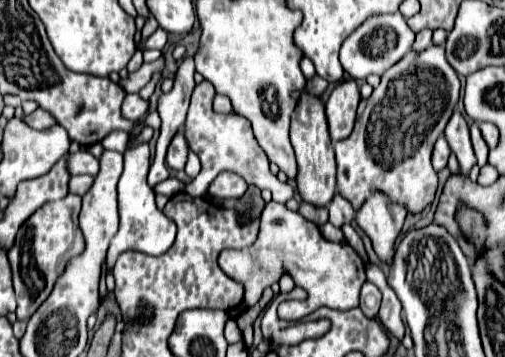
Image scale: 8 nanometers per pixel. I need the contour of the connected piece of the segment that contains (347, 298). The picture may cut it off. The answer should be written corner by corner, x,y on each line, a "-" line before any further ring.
275,201
267,203
261,213
255,243
247,249
221,251
219,267
227,277
243,285
247,305
255,305
263,291
277,283
285,273
291,275
295,285
307,291
308,298
305,304
292,300
279,305
278,315
287,321
297,321
321,305
343,311
353,309
359,305
359,289
365,283
365,263
351,245
325,239
315,223

